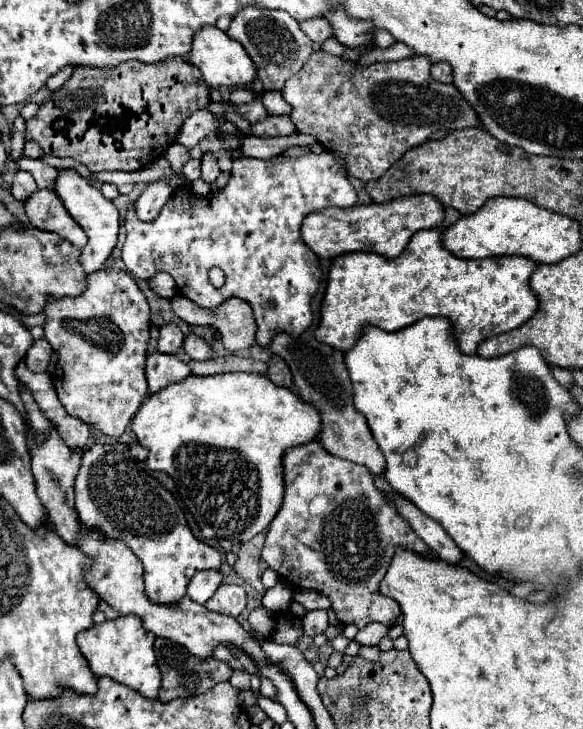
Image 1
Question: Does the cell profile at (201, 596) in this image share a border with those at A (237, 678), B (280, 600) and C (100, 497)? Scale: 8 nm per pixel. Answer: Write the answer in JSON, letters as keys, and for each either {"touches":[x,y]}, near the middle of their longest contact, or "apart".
{"A":"apart","B":"apart","C":{"touches":[195,573]}}

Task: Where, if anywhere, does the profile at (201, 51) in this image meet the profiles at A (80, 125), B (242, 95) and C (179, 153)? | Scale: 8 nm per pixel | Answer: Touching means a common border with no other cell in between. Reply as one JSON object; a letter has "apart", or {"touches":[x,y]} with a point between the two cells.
{"A":{"touches":[199,70]},"B":{"touches":[239,87]},"C":"apart"}

